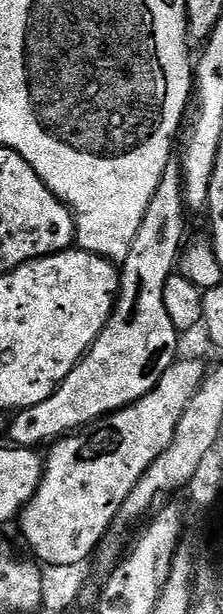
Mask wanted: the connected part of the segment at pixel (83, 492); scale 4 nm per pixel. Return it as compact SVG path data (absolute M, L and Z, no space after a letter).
M184 358L173 362L170 368L158 380L154 389L142 396L134 404L114 411L102 424L86 426L65 437L57 438L47 447L48 454L44 458L44 474L36 489L36 495L26 503L18 515L20 530L28 541L28 546L37 554L45 567L48 568L76 568L88 557L97 553L98 547L105 541L108 529L113 529L116 514L119 512L126 496L138 484L138 480L150 464L165 450L174 436L178 420L186 410L186 404L198 392L204 382L206 366L196 358Z

